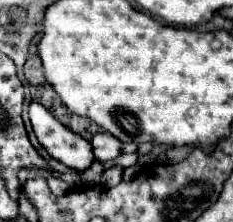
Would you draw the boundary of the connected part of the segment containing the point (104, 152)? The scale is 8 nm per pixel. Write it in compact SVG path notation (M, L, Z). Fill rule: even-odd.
M101 132L101 134L95 134L93 140L91 140L91 146L93 146L93 154L97 160L101 162L107 162L107 160L115 160L117 156L121 156L121 146L123 142L107 132Z

